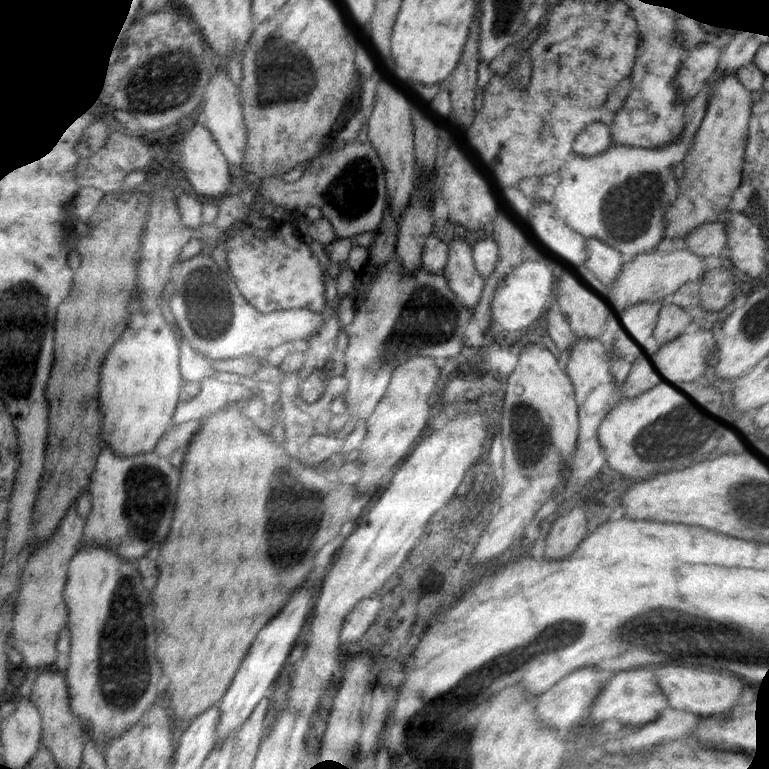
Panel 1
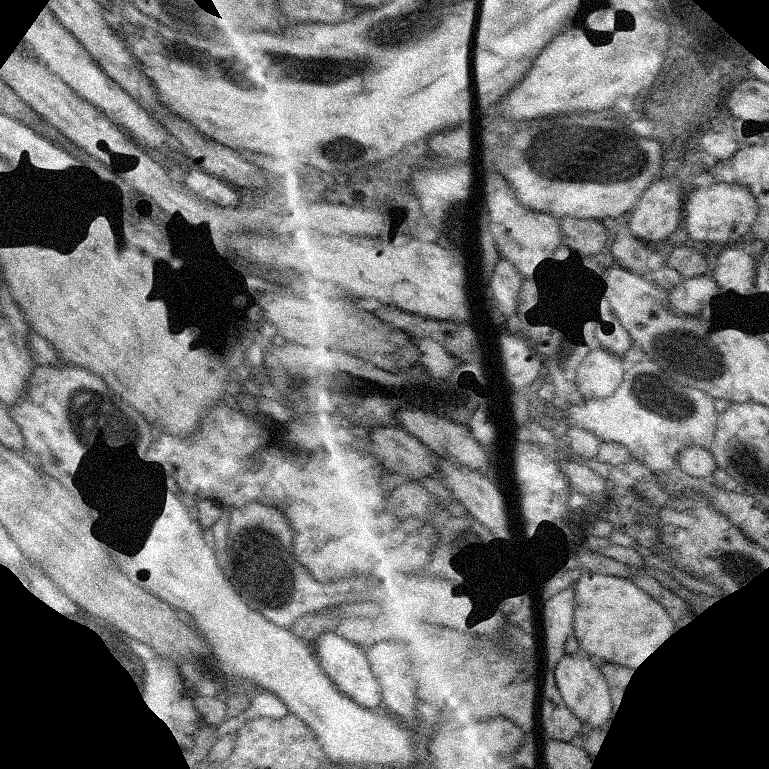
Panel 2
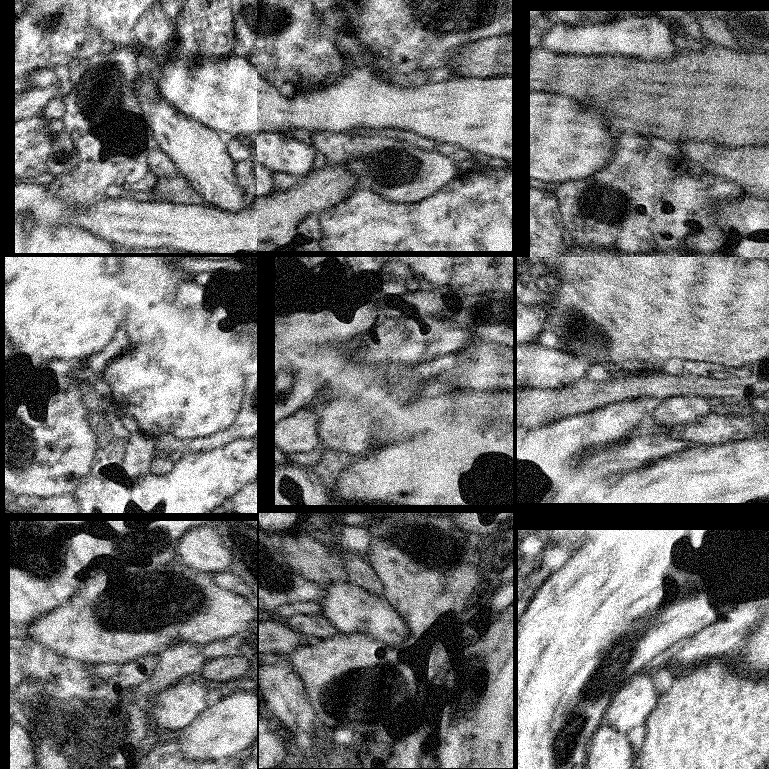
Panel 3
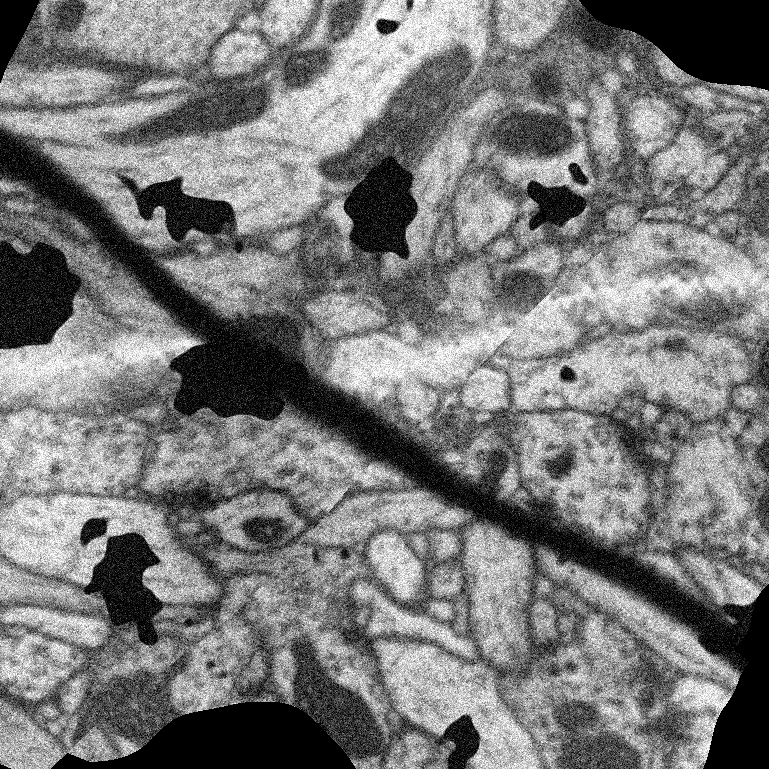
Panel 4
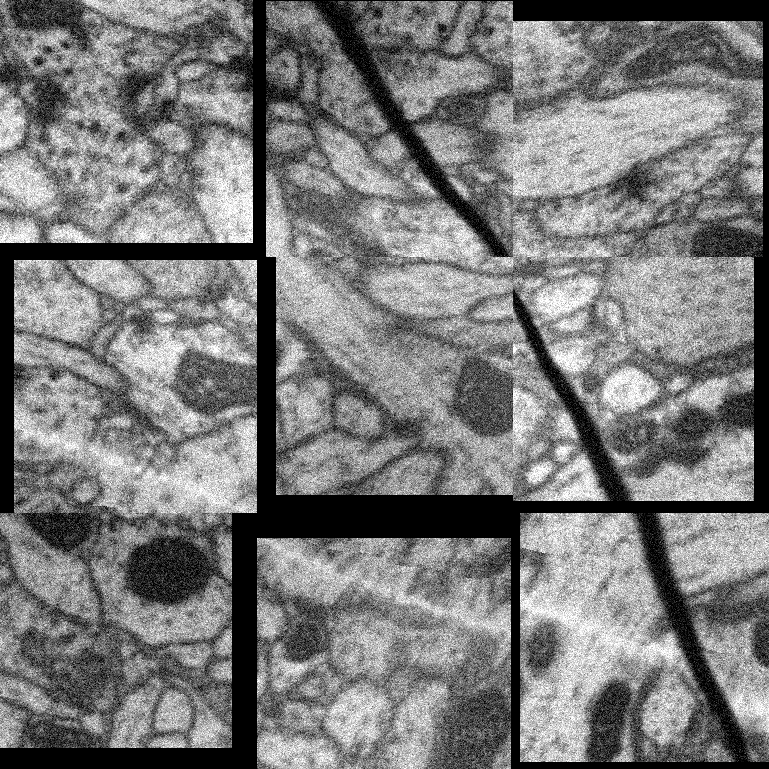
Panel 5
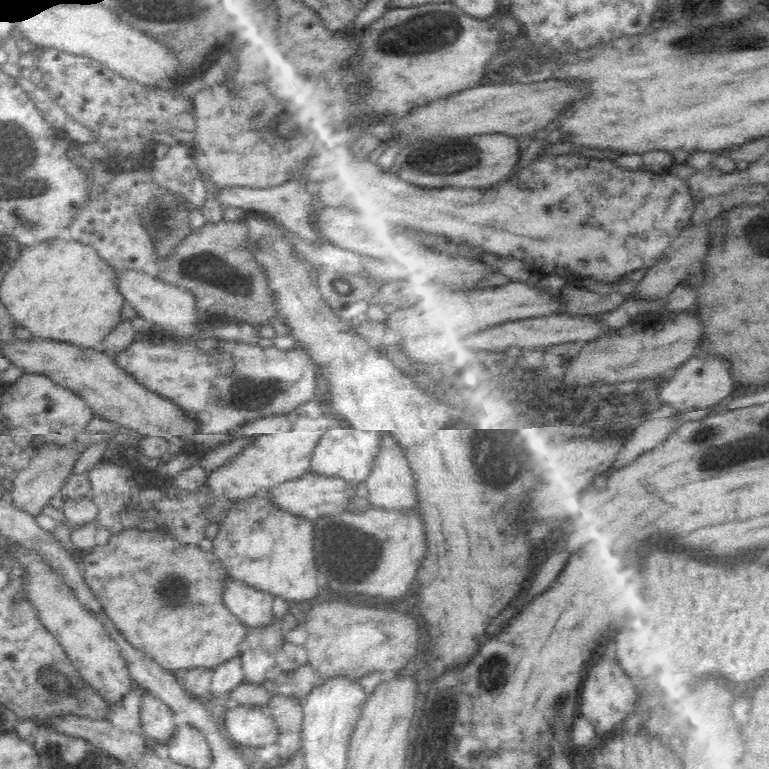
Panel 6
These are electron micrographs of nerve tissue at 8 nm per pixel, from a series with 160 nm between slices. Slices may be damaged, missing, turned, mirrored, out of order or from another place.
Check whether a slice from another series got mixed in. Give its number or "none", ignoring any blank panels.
none

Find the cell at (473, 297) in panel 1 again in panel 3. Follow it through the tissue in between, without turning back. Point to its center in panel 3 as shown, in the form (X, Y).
(343, 427)

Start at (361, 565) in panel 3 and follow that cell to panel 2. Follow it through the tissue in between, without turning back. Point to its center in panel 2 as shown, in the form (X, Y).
(505, 282)

